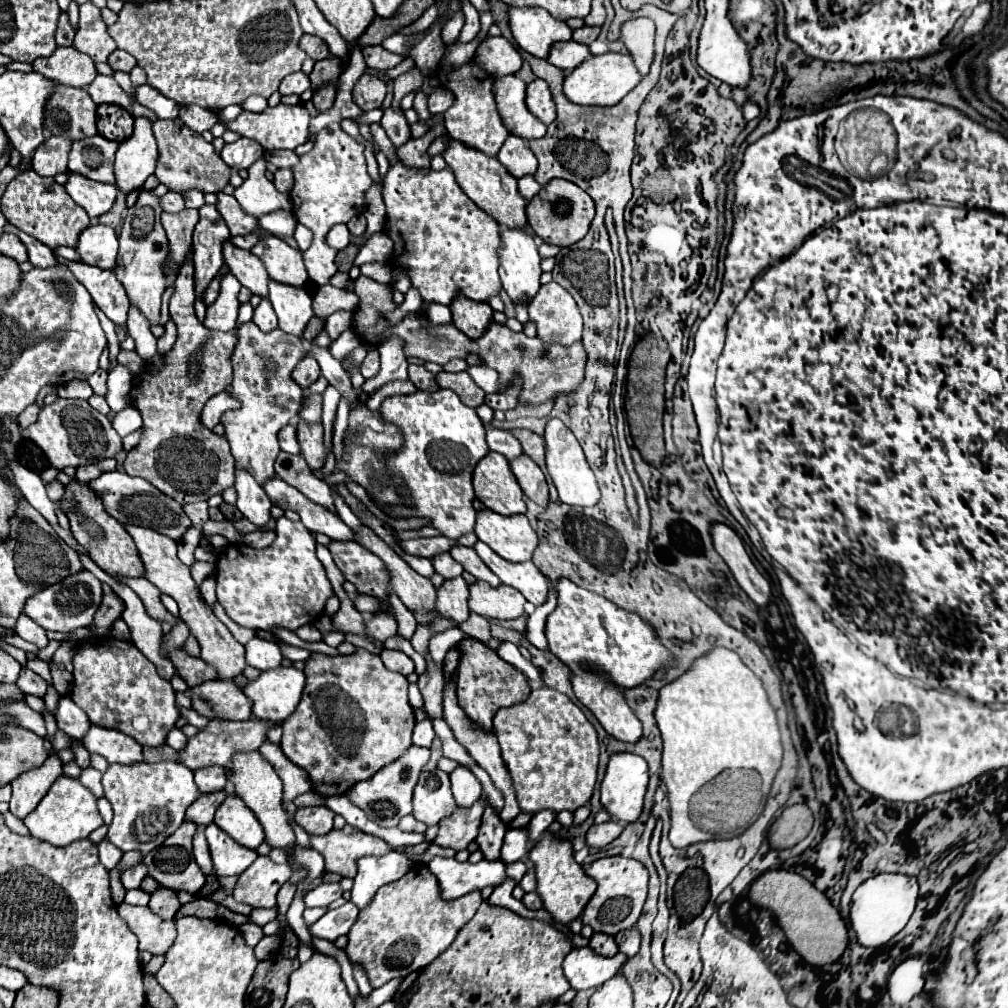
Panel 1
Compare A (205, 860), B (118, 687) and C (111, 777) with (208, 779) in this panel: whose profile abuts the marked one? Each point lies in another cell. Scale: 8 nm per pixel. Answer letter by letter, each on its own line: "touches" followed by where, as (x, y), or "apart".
A: apart
B: apart
C: touches (195, 783)

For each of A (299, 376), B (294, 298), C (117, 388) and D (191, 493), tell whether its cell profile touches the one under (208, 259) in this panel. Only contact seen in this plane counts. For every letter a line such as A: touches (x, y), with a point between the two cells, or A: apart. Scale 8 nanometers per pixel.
A: apart
B: apart
C: apart
D: touches (194, 288)

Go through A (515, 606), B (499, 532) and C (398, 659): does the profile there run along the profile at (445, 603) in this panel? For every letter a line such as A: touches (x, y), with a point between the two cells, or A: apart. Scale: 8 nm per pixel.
A: touches (468, 598)
B: apart
C: apart

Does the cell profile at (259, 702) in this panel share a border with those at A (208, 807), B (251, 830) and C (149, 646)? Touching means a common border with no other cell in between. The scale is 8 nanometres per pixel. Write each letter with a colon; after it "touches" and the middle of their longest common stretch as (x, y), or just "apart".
A: apart
B: apart
C: apart

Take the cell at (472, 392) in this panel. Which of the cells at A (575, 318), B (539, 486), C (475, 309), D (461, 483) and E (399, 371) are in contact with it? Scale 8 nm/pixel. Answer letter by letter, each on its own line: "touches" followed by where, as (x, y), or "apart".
A: apart
B: apart
C: apart
D: touches (457, 396)
E: apart

